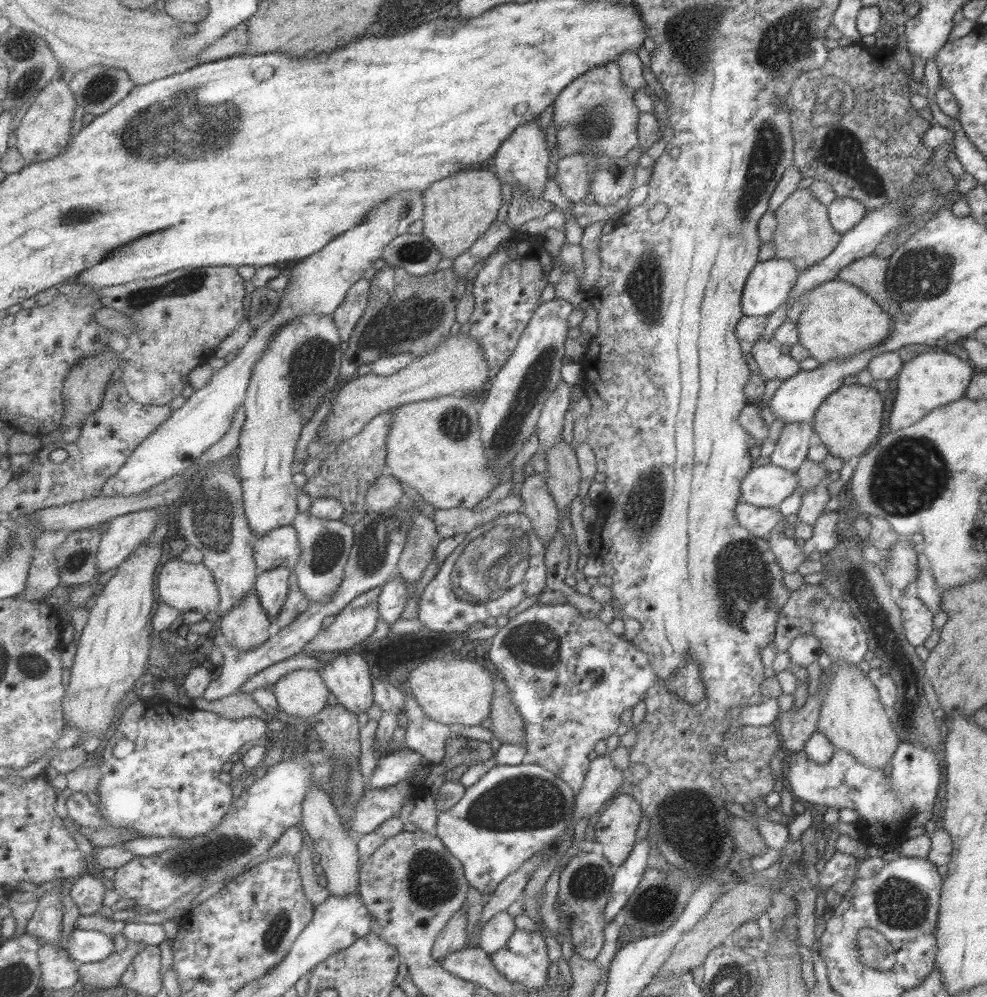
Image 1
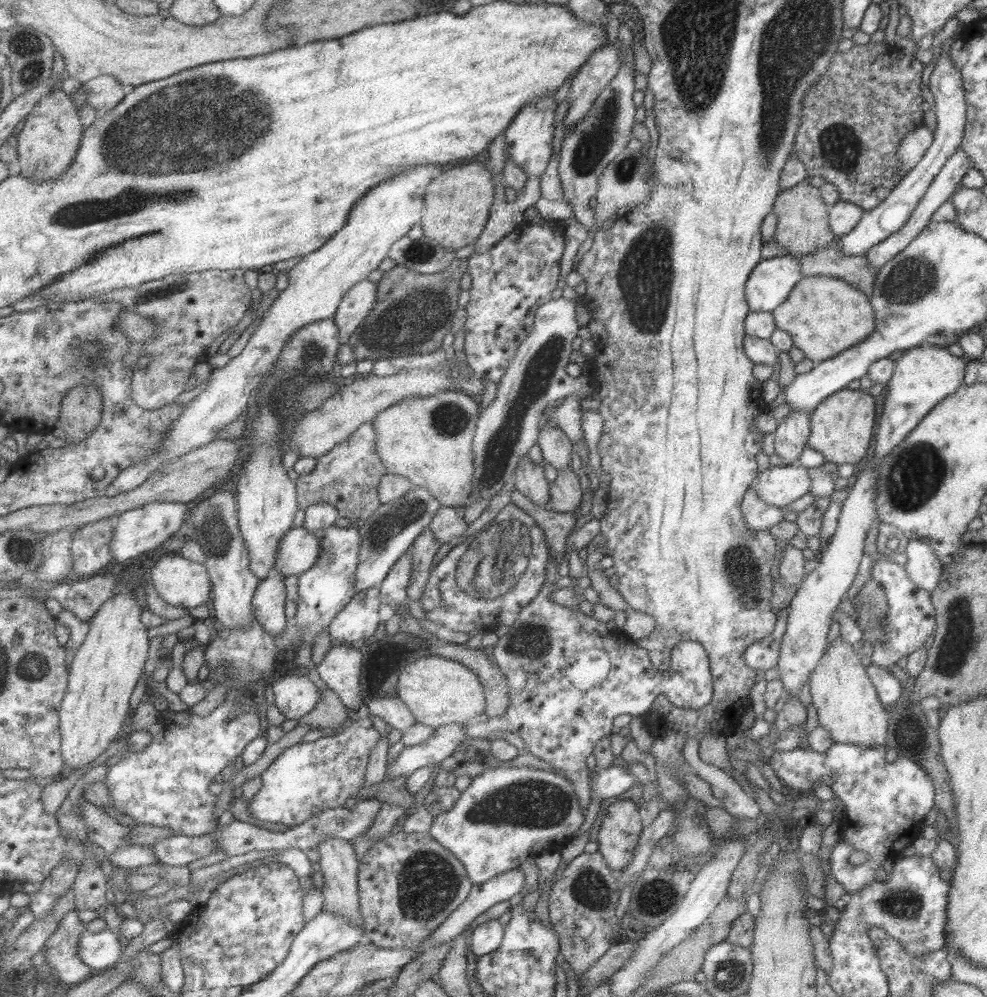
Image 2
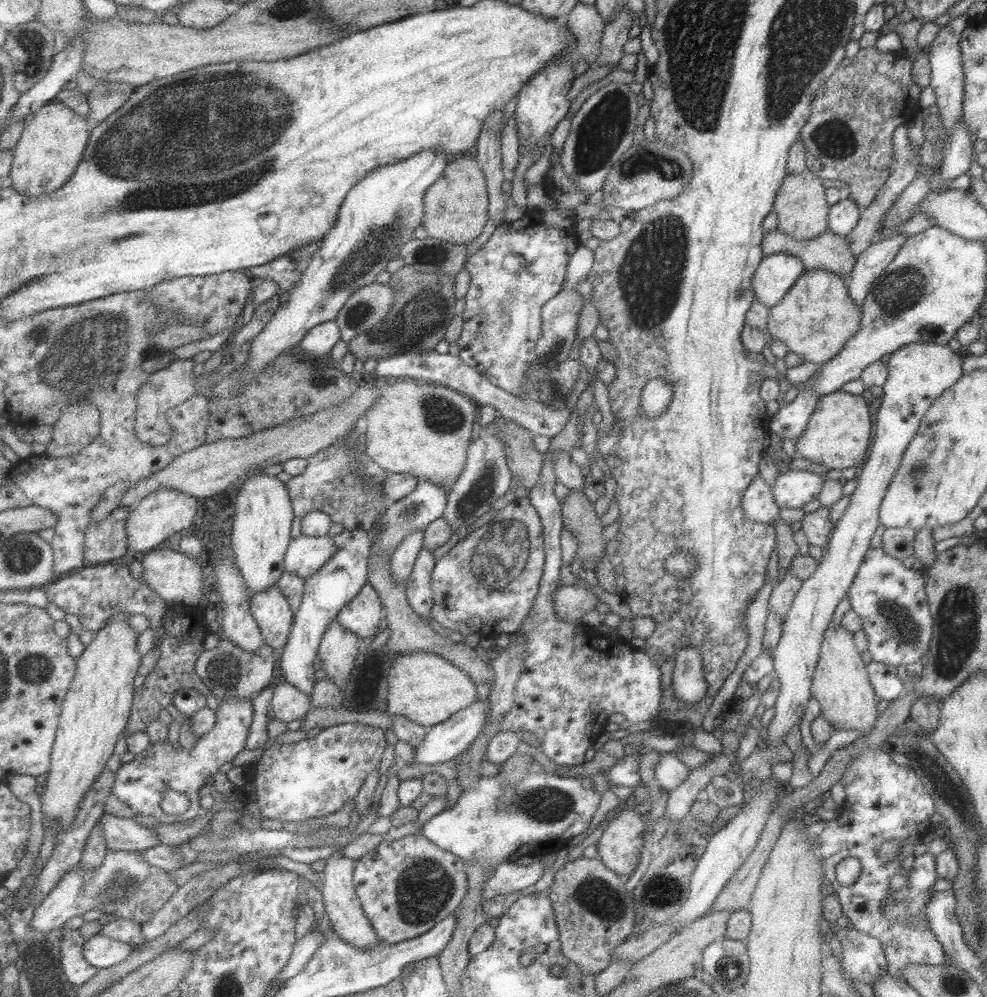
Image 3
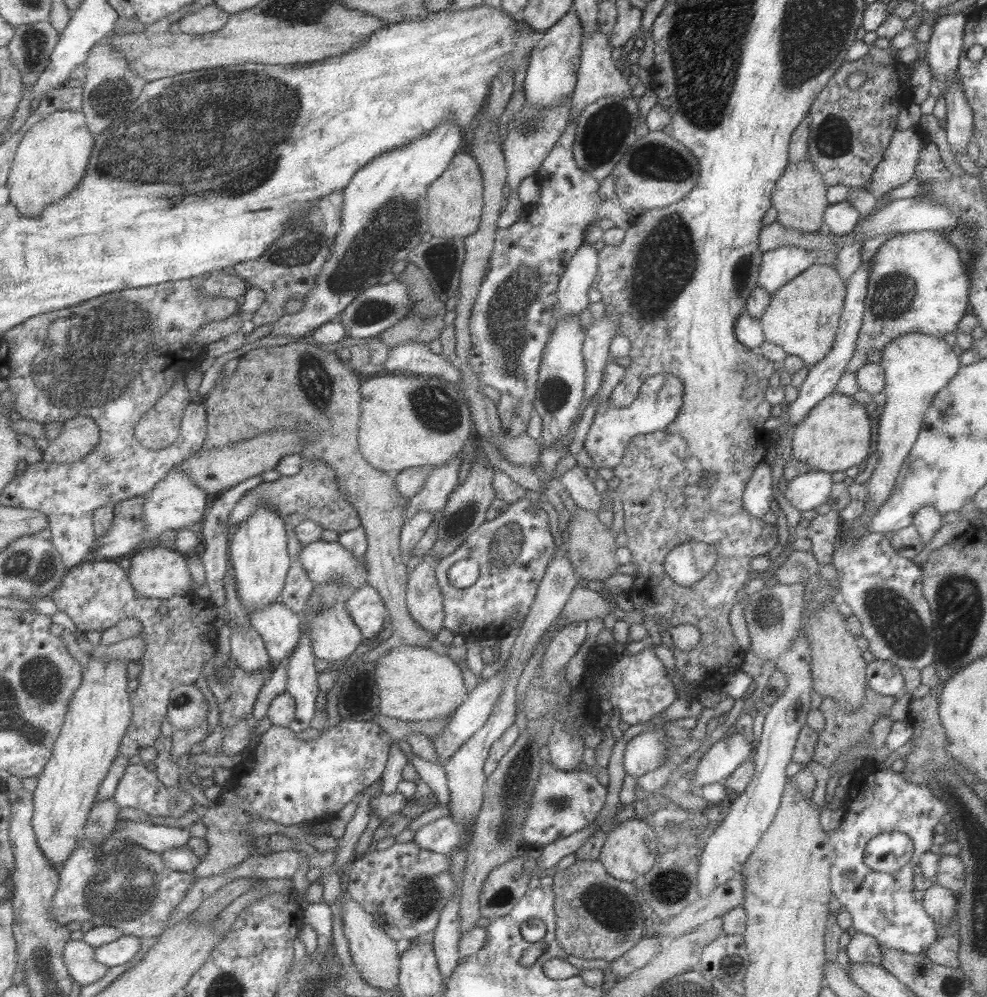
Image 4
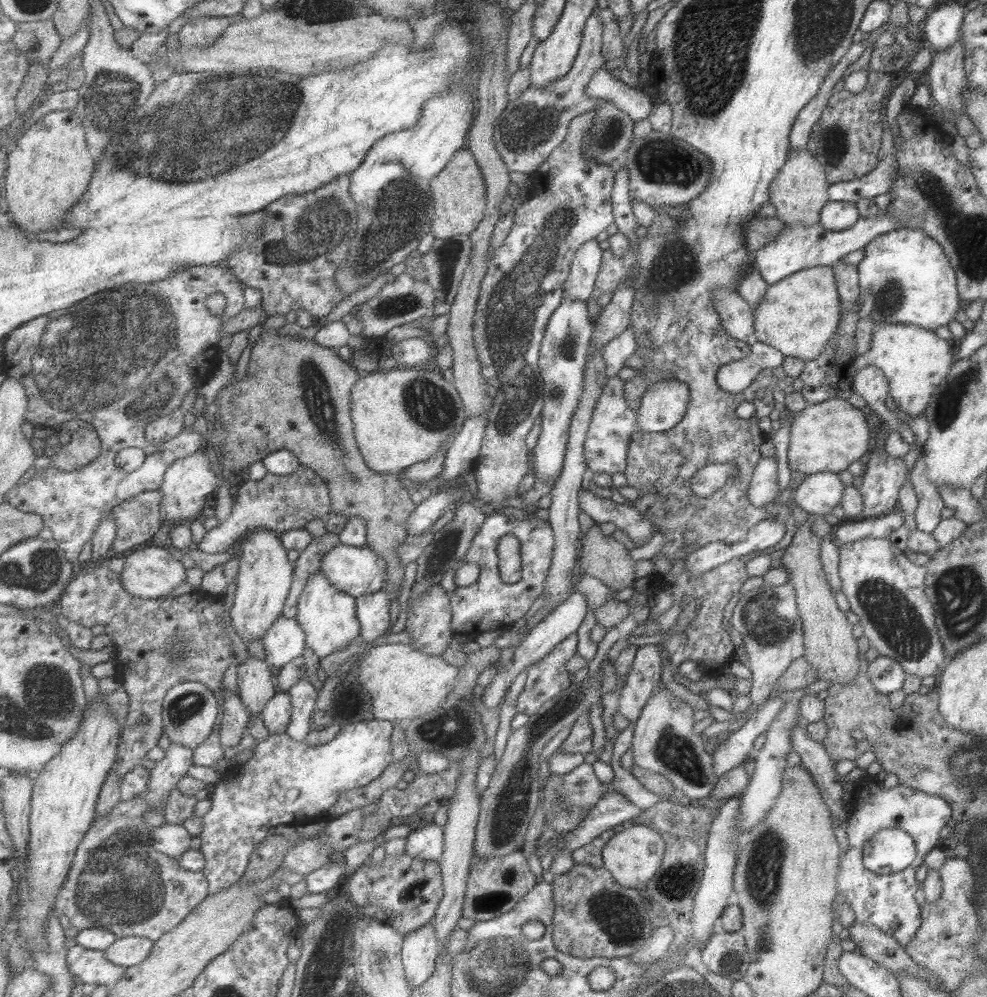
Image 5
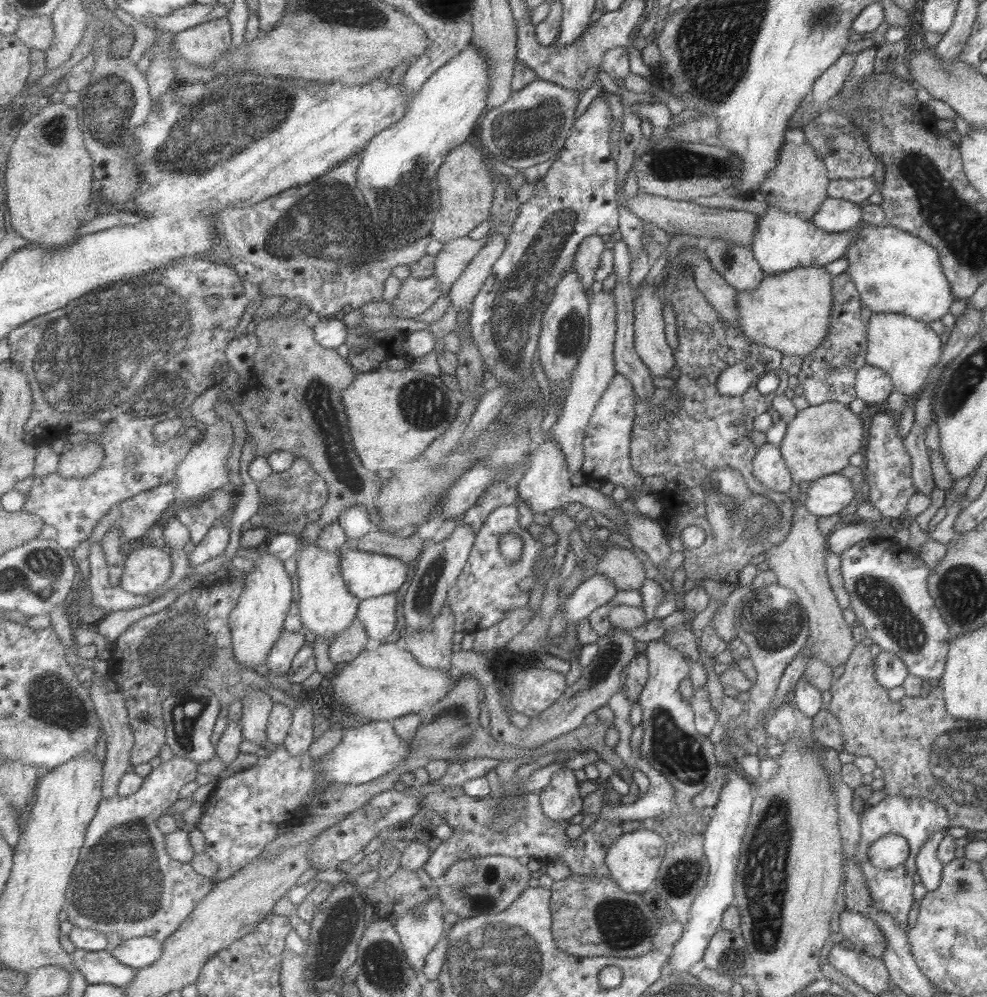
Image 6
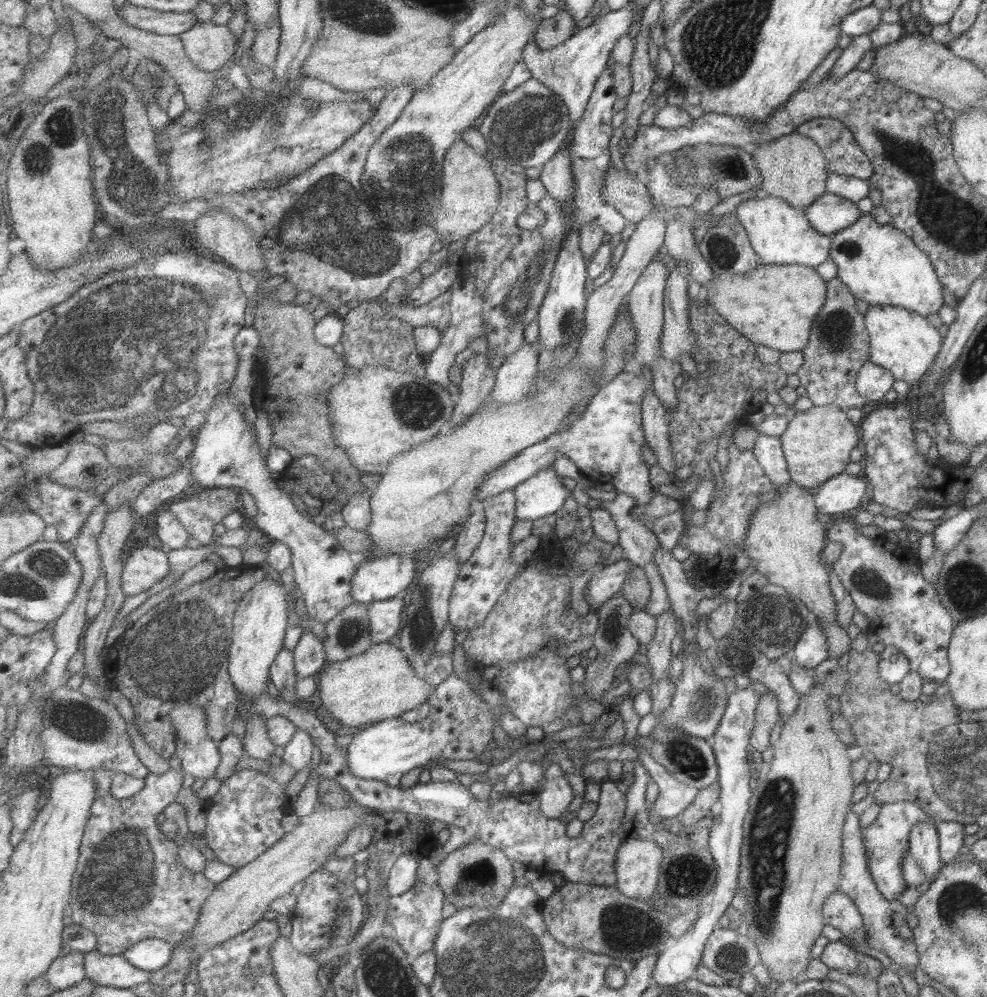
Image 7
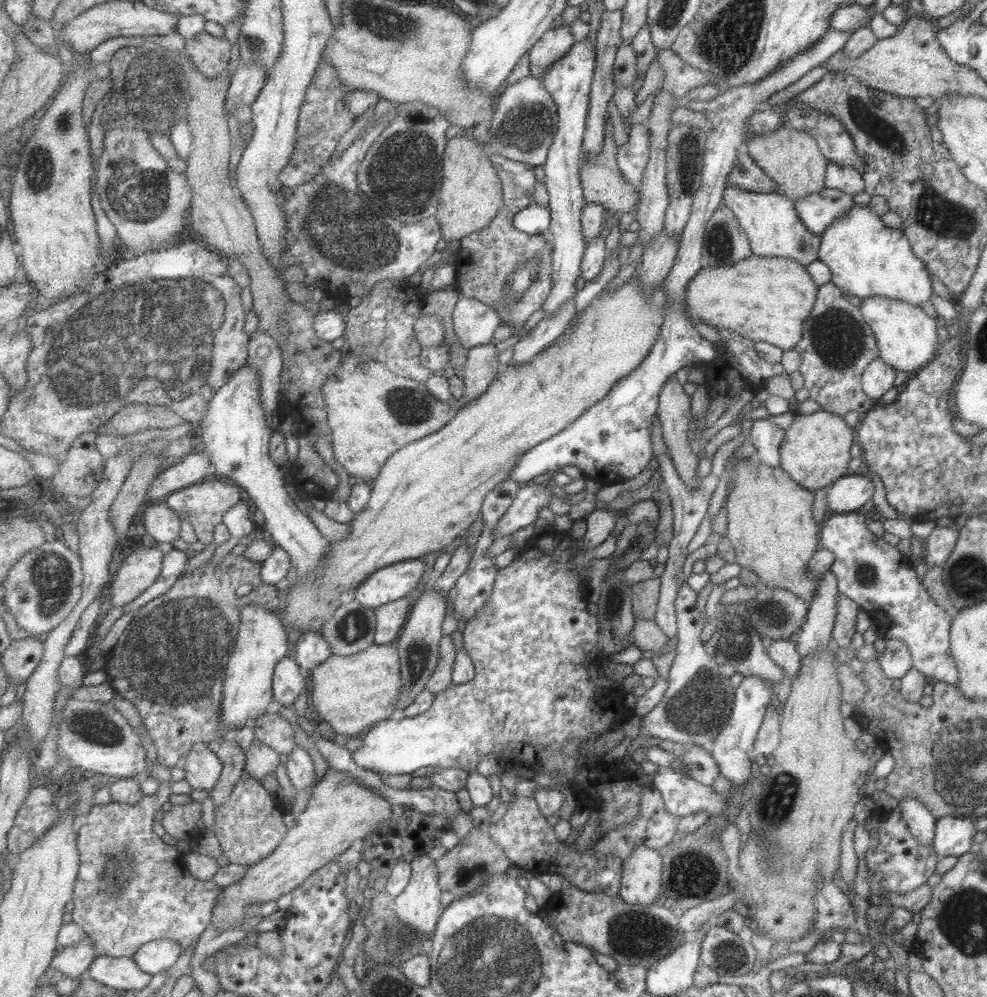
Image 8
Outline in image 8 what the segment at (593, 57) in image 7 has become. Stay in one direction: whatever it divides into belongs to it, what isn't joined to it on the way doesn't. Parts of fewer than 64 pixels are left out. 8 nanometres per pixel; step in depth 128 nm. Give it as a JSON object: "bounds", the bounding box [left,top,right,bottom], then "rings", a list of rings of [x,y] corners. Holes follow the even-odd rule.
{"bounds":[543,38,594,315],"rings":[[[594,38],[580,40],[559,63],[545,71],[543,84],[553,96],[559,107],[559,132],[551,146],[545,167],[545,185],[550,195],[549,208],[552,213],[552,225],[548,232],[554,245],[554,289],[544,304],[543,312],[554,315],[567,299],[573,299],[577,288],[575,280],[581,276],[583,254],[587,250],[587,237],[582,225],[583,210],[587,206],[580,170],[583,158],[583,142],[587,129],[587,110],[589,92],[593,78],[592,42]]]}

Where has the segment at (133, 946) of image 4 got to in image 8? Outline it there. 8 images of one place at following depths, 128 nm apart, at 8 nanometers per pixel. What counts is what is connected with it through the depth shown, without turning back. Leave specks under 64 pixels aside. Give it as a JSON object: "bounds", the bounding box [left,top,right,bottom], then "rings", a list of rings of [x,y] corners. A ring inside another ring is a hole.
{"bounds":[132,939,184,975],"rings":[[[159,939],[143,945],[140,952],[132,957],[144,971],[158,975],[175,966],[183,953],[184,948],[178,942],[171,939]]]}

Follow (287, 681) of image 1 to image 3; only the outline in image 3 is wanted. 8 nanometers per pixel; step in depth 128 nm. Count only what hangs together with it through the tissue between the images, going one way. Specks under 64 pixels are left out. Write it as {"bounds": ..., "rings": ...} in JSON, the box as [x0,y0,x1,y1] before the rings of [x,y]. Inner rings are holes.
{"bounds":[272,683,313,722],"rings":[[[285,683],[275,687],[272,710],[274,716],[283,722],[305,718],[313,708],[313,700],[299,688]]]}

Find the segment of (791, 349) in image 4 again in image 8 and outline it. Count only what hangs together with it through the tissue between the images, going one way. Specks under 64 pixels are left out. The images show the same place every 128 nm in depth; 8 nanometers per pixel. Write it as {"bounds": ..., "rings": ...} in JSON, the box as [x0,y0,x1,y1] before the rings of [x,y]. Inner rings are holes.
{"bounds":[684,253,818,352],"rings":[[[751,253],[749,257],[743,258],[743,260],[738,260],[734,262],[731,266],[718,266],[710,267],[705,264],[703,267],[699,268],[697,272],[691,277],[691,280],[687,282],[686,289],[684,290],[684,308],[686,308],[686,315],[689,316],[691,322],[697,322],[700,320],[702,323],[706,323],[711,326],[711,328],[725,328],[742,336],[743,338],[749,339],[754,342],[765,342],[779,348],[782,352],[788,349],[794,349],[795,344],[799,342],[802,333],[803,321],[809,316],[811,312],[813,303],[815,302],[815,297],[817,294],[818,286],[813,282],[813,279],[809,276],[806,268],[803,264],[797,261],[783,258],[783,257],[760,257],[756,254]]]}

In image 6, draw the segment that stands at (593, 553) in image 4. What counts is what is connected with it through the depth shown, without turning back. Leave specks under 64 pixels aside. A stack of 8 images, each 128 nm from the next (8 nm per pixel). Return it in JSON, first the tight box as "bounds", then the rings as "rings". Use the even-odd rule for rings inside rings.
{"bounds":[594,544,646,591],"rings":[[[605,544],[599,550],[594,549],[594,552],[597,554],[596,573],[609,578],[618,591],[641,589],[646,581],[645,572],[631,550]]]}

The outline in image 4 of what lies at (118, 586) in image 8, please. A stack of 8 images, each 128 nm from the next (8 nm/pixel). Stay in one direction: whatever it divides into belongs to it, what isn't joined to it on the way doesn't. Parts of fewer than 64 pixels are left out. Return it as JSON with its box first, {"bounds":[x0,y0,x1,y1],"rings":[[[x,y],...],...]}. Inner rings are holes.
{"bounds":[129,548,195,599],"rings":[[[153,548],[153,550],[143,550],[133,555],[131,560],[133,566],[129,570],[129,581],[133,583],[133,589],[138,595],[146,598],[169,599],[175,596],[195,595],[193,589],[193,578],[187,567],[188,555],[181,554],[173,548]]]}

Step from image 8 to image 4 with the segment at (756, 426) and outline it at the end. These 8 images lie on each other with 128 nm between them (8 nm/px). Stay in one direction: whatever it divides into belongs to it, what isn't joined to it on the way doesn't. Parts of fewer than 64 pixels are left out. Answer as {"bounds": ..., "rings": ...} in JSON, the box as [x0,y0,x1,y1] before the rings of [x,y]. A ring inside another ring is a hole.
{"bounds":[742,461,773,519],"rings":[[[761,461],[746,482],[742,494],[742,505],[751,516],[761,519],[765,512],[771,508],[773,498],[771,466]]]}

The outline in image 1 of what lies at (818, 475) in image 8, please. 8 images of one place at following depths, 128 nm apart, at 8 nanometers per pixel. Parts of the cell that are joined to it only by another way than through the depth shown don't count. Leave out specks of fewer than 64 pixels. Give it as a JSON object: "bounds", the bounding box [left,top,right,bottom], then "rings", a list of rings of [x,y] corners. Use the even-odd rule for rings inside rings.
{"bounds":[812,385,883,462],"rings":[[[841,385],[814,410],[812,431],[816,442],[820,442],[831,456],[842,461],[852,462],[868,447],[875,443],[881,426],[883,412],[883,394],[877,393],[872,385]]]}

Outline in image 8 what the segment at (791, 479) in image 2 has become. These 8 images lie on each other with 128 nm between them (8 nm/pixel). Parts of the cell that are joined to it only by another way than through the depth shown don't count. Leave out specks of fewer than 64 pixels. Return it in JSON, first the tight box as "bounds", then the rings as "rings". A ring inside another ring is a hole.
{"bounds":[827,474,873,513],"rings":[[[845,474],[827,490],[827,508],[833,513],[850,513],[861,509],[873,494],[873,483],[866,476]]]}

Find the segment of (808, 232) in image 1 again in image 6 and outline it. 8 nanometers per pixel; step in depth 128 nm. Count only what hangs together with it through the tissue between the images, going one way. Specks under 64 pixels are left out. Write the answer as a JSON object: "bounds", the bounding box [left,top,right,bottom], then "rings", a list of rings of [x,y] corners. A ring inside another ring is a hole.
{"bounds":[757,141,828,220],"rings":[[[785,141],[779,148],[775,166],[772,166],[767,176],[759,183],[757,195],[768,206],[775,206],[787,213],[795,213],[801,219],[811,220],[821,202],[828,198],[826,196],[828,181],[822,159],[811,149],[809,144],[804,143],[797,146],[797,144]]]}

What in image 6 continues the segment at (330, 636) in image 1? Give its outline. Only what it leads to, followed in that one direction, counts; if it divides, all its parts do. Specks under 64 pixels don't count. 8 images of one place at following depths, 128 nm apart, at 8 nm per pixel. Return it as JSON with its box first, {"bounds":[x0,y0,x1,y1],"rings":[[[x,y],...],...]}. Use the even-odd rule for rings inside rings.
{"bounds":[358,594,397,641],"rings":[[[397,594],[382,595],[362,601],[358,618],[370,638],[382,641],[397,630]]]}

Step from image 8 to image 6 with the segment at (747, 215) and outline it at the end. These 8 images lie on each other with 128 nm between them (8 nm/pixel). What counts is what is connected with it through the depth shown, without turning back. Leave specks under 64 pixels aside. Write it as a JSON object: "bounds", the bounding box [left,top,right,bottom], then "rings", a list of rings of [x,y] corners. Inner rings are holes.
{"bounds":[750,206,856,274],"rings":[[[768,206],[763,214],[757,215],[757,224],[752,236],[750,249],[754,259],[765,274],[782,273],[802,266],[821,267],[837,260],[856,240],[856,226],[843,233],[831,233],[817,228],[809,219],[801,219],[795,213],[787,213],[775,206]]]}

